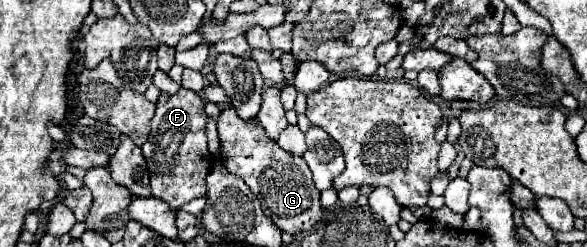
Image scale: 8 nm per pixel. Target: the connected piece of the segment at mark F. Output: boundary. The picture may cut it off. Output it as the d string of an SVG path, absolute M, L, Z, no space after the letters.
M181 87L179 94L161 94L157 110L151 120L151 132L147 142L141 146L143 156L151 174L151 192L155 198L167 202L173 210L197 196L205 196L205 176L211 168L209 150L205 138L205 102L195 92Z

